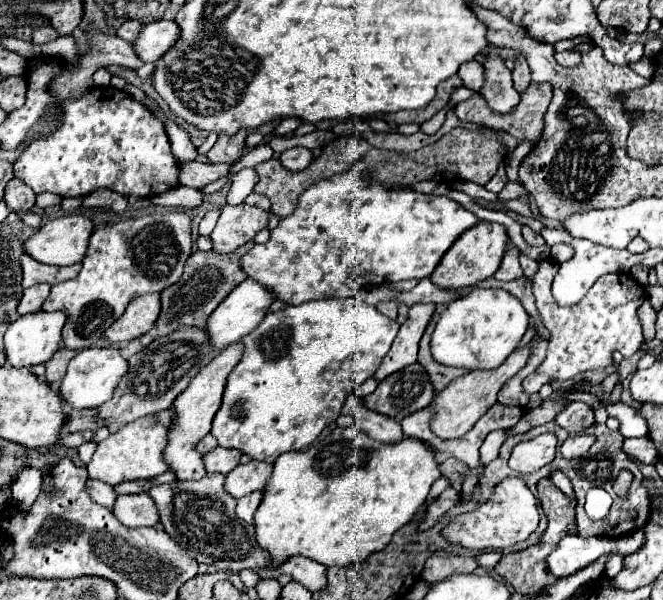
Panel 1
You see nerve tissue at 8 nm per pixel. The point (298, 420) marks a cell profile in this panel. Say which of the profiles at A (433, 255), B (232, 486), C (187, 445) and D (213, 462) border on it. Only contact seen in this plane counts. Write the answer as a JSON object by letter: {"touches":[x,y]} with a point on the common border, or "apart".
{"A":{"touches":[321,298]},"B":{"touches":[262,461]},"C":{"touches":[224,386]},"D":{"touches":[230,449]}}

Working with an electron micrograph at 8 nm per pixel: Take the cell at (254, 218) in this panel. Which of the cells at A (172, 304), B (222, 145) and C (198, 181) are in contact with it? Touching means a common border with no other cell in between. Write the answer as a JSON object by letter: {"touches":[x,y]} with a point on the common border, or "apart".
{"A":{"touches":[232,250]},"B":"apart","C":"apart"}

